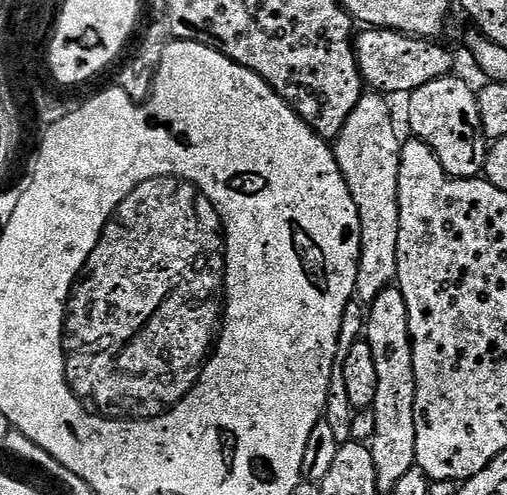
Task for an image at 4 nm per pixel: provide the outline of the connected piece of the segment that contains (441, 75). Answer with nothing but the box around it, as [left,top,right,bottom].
[355,29,454,96]

